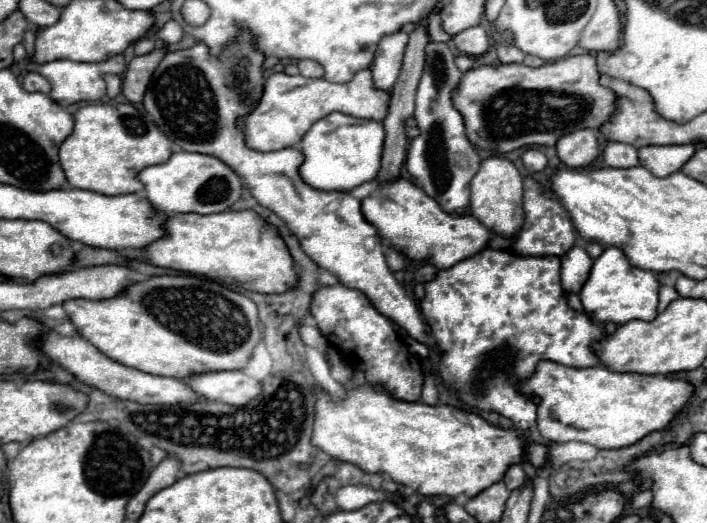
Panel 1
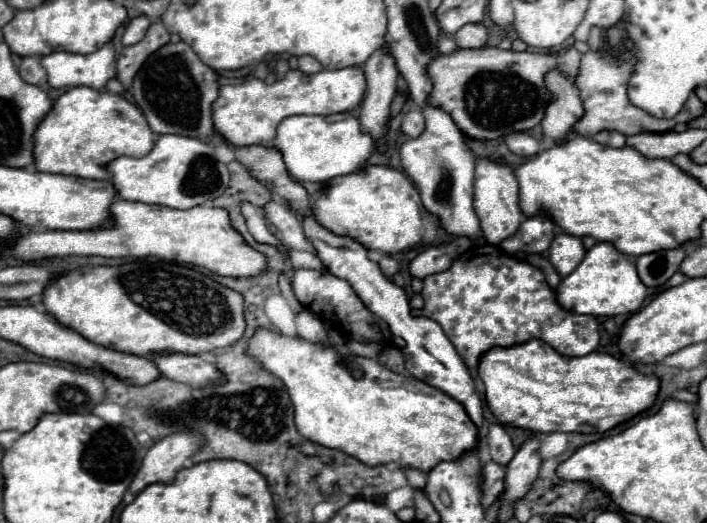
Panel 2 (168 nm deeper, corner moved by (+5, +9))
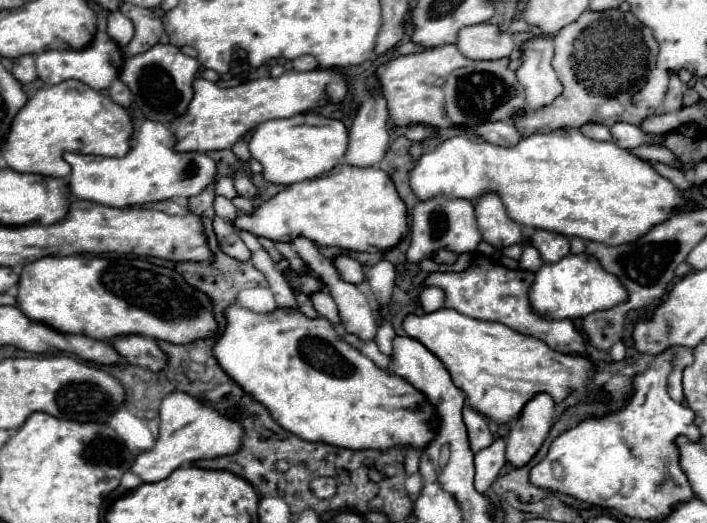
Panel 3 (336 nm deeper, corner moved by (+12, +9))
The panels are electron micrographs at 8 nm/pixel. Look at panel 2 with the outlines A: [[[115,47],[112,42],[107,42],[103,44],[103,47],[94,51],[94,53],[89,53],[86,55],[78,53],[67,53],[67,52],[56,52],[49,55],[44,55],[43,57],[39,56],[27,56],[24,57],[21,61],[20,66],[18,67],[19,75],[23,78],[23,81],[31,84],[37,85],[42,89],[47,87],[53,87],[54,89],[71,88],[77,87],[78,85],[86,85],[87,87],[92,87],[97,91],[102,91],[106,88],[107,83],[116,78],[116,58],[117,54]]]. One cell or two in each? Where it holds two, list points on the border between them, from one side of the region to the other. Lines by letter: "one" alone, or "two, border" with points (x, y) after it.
A: two, border (40, 58), (39, 62), (46, 73), (48, 86)

